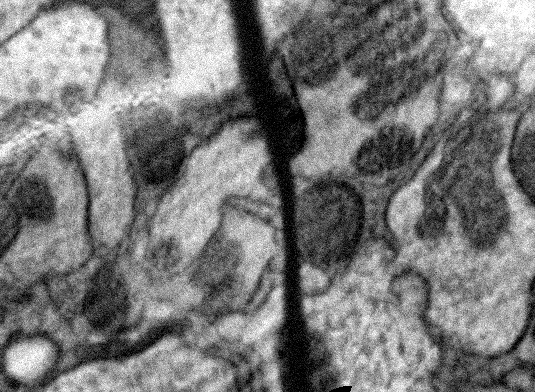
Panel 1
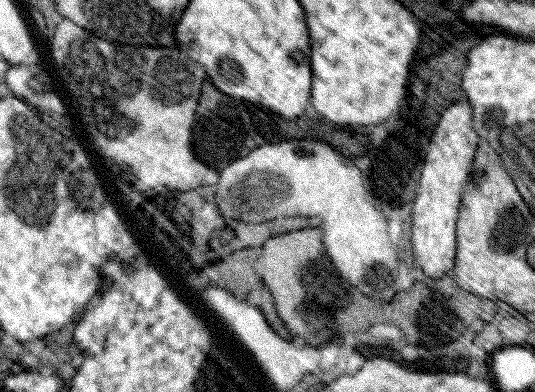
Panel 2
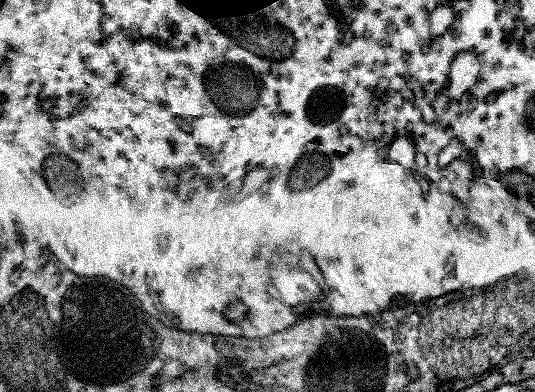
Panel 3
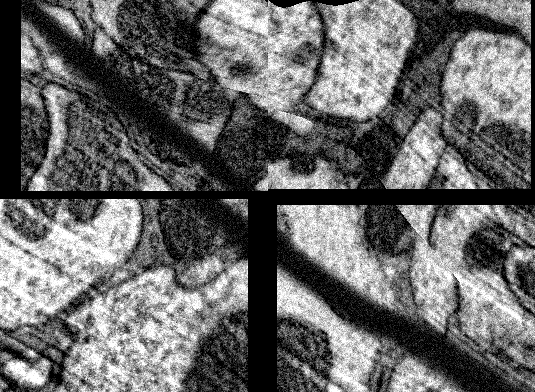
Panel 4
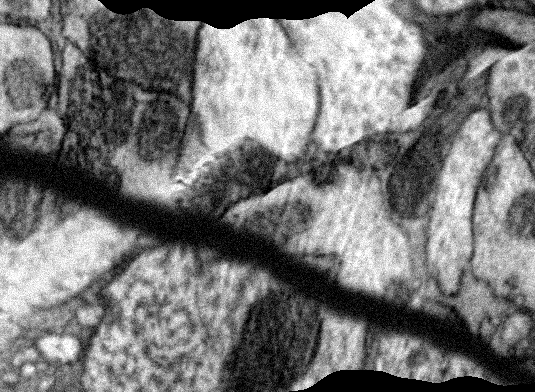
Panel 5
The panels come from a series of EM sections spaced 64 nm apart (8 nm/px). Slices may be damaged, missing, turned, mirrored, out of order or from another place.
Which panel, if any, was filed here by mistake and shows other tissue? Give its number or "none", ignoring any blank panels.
3

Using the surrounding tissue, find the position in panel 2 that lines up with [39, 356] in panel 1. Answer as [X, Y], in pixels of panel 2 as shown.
[502, 363]

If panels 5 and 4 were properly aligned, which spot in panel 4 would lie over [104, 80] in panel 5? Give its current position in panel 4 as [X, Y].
[138, 71]

